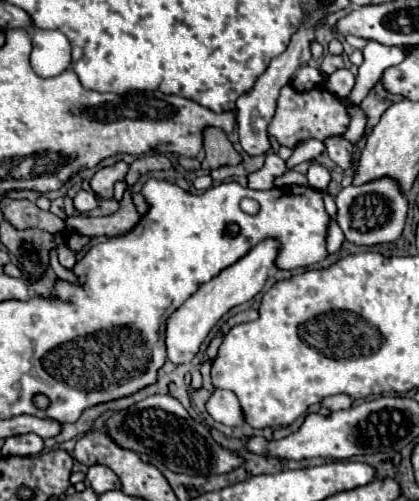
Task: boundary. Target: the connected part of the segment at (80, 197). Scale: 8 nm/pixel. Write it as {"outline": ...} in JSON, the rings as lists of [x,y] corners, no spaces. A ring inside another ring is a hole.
{"outline":[[[79,190],[77,196],[73,198],[73,202],[75,202],[75,208],[79,212],[87,212],[87,210],[93,210],[97,206],[97,198],[91,192],[85,192],[85,190]]]}

